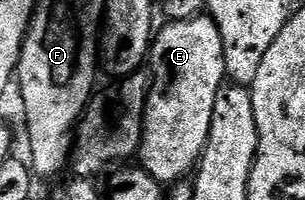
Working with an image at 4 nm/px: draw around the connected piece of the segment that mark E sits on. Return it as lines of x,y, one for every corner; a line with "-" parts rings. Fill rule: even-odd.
200,16
193,20
168,21
163,31
154,35
149,51
150,82
147,107
143,113
143,143
137,155
142,169
148,170
160,184
178,183
187,173
199,165
203,150
207,147
207,137
213,120
213,104
225,85
227,64
219,25
210,16

